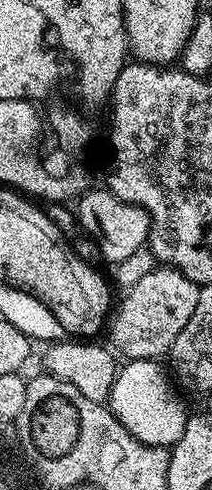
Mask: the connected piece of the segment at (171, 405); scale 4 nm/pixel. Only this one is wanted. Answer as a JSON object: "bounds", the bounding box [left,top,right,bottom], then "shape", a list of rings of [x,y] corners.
{"bounds":[108,358,188,448],"shape":[[[136,358],[125,363],[117,371],[114,382],[111,385],[108,399],[108,408],[124,424],[124,428],[136,440],[140,440],[149,446],[165,446],[173,448],[184,436],[184,428],[188,411],[182,403],[180,395],[174,391],[175,383],[171,375],[166,375],[163,363],[149,358]]]}

